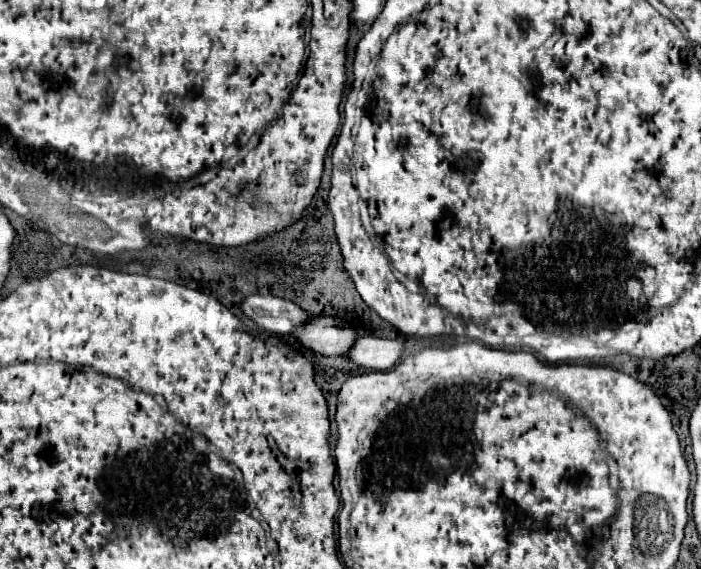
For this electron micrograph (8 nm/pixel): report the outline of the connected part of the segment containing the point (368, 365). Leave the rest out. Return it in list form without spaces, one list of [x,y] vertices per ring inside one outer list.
[[[357,337],[353,349],[345,355],[351,363],[373,371],[387,371],[405,357],[405,341],[401,339],[379,339],[379,337]]]

